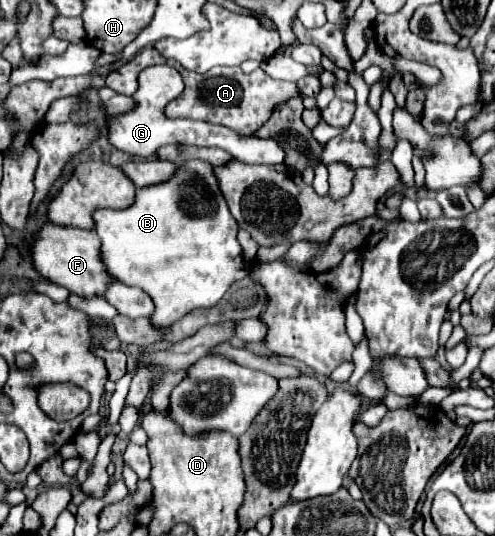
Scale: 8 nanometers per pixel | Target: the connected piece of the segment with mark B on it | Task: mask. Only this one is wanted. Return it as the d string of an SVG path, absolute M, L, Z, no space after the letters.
M179 161L175 177L169 177L167 181L163 181L163 185L147 185L143 189L137 189L135 201L127 209L97 209L93 221L93 231L101 241L99 255L107 273L111 273L113 279L125 285L143 289L151 297L151 301L155 301L155 313L151 313L149 319L155 329L171 329L175 321L179 321L193 309L199 309L201 305L215 307L225 291L249 273L249 263L243 259L241 245L237 241L239 225L231 217L213 167L207 165L207 161Z

